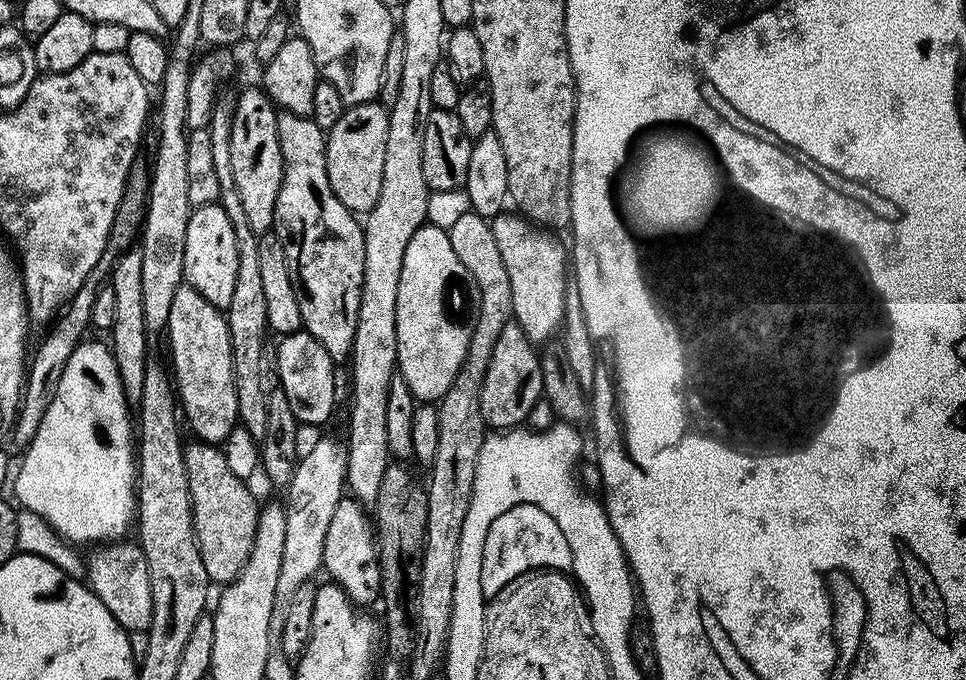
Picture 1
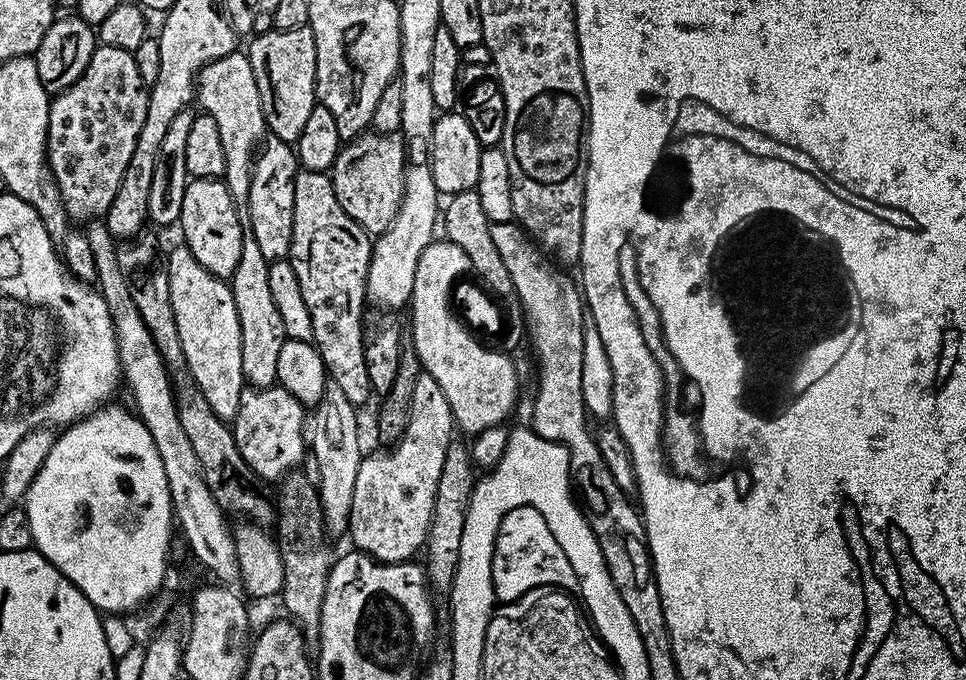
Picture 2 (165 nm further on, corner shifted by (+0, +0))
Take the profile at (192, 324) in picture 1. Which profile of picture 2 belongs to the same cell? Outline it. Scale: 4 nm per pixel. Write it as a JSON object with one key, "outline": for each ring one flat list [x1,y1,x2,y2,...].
{"outline":[[173,247,166,258,168,258,166,275,170,286,170,302,173,303,174,320,177,322,178,337,181,338,182,354,186,356,190,374,198,390,209,403,210,410,218,419,231,422,236,419,240,395,246,387,242,374,242,330,238,326,238,310,234,310,234,294,221,277,210,274,210,270,206,270,202,262,198,262,198,258,190,254,188,247]]}

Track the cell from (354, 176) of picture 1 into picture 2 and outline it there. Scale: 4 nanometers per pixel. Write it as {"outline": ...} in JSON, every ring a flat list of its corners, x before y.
{"outline":[[368,130,347,141,330,169,338,206,342,206,365,232,384,232,394,222,404,197,405,167,406,141,400,132]]}

